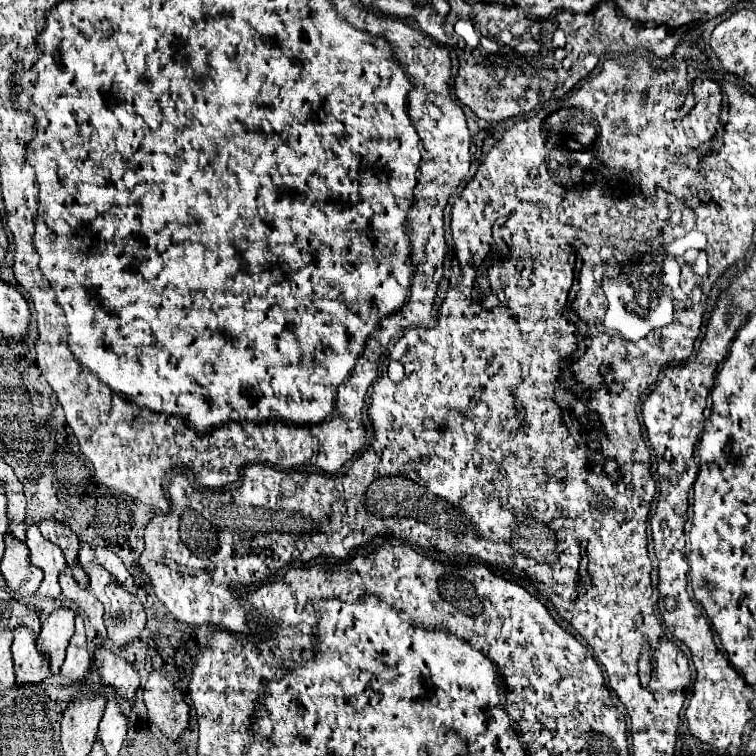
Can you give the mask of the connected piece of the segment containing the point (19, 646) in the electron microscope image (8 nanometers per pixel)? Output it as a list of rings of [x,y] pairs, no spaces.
[[[25,627],[15,629],[11,655],[13,655],[17,687],[45,683],[45,679],[51,675],[45,665],[47,659],[41,657],[37,651],[37,637],[29,629],[25,629]]]

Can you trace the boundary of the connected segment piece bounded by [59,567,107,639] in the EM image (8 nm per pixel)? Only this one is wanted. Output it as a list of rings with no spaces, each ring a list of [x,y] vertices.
[[[67,567],[65,572],[59,576],[59,583],[61,589],[63,589],[63,597],[67,599],[67,603],[71,603],[79,613],[83,613],[91,627],[97,631],[97,635],[101,639],[105,639],[107,631],[105,631],[105,625],[103,625],[103,607],[101,603],[97,601],[97,597],[87,591],[87,589],[81,589],[71,574],[70,569]]]

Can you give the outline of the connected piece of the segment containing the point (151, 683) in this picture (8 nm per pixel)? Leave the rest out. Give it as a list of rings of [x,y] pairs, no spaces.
[[[153,671],[143,691],[143,701],[149,721],[155,723],[169,741],[177,741],[189,723],[189,707],[173,683]]]

